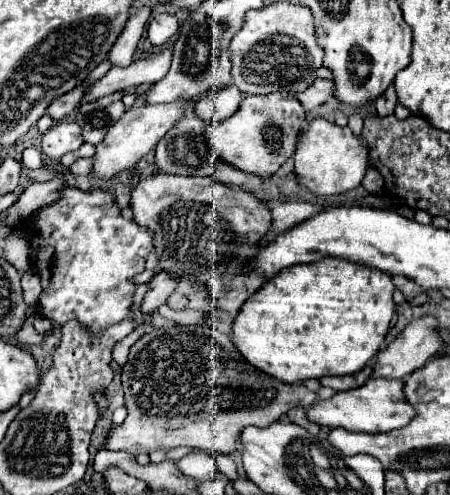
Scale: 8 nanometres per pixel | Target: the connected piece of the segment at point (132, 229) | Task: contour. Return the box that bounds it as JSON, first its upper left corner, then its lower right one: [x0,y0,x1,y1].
[22,186,154,338]

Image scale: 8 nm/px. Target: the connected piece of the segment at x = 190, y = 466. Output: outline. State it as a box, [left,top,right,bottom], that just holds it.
[178,452,221,479]

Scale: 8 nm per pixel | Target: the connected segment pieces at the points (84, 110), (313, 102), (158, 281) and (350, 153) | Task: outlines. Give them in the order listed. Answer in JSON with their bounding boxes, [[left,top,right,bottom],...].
[[76,92,126,146],[296,80,334,112],[142,272,178,314],[294,118,368,196]]

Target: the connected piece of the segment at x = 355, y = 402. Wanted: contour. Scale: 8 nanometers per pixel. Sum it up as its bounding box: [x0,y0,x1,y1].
[306,378,416,434]

